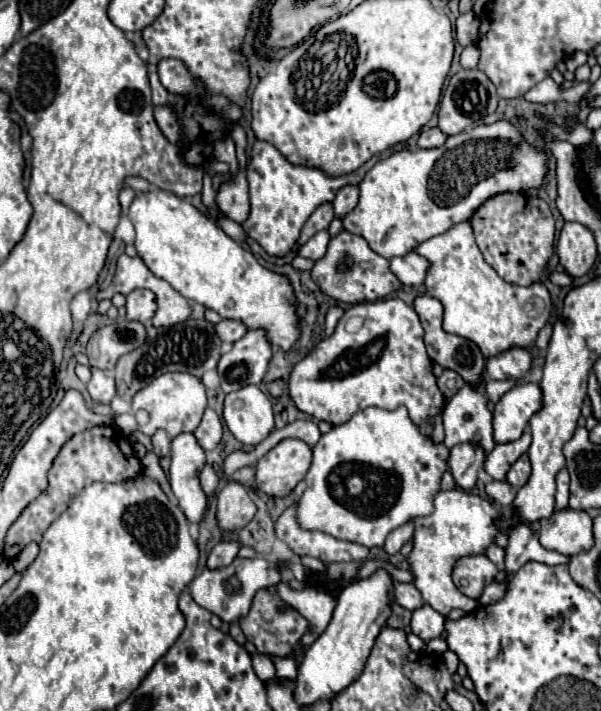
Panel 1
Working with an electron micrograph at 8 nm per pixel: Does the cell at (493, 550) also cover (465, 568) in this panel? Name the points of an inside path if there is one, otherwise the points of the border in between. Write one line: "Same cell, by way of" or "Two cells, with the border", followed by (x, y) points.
Two cells, with the border (485, 553), (487, 555), (487, 558), (489, 558), (491, 562), (494, 562), (498, 566), (498, 569)

